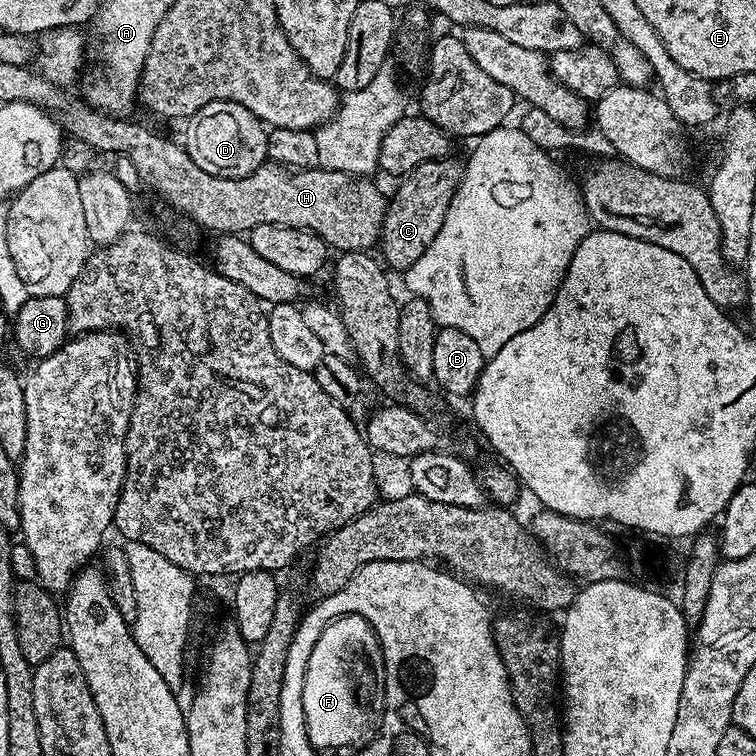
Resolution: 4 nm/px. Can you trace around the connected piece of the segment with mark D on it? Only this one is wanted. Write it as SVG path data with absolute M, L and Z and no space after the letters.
M210 102L192 115L186 127L188 129L182 137L184 149L197 166L206 170L206 174L242 178L265 163L269 129L254 114L250 114L246 106L238 106L238 102Z

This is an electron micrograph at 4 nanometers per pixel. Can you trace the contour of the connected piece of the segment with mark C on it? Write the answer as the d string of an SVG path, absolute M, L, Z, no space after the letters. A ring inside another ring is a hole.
M447 156L442 159L432 159L416 166L397 183L399 184L396 196L391 197L385 209L383 229L380 232L378 250L383 263L405 272L424 252L430 243L438 236L438 231L445 222L446 212L450 208L454 194L464 177L465 163Z

